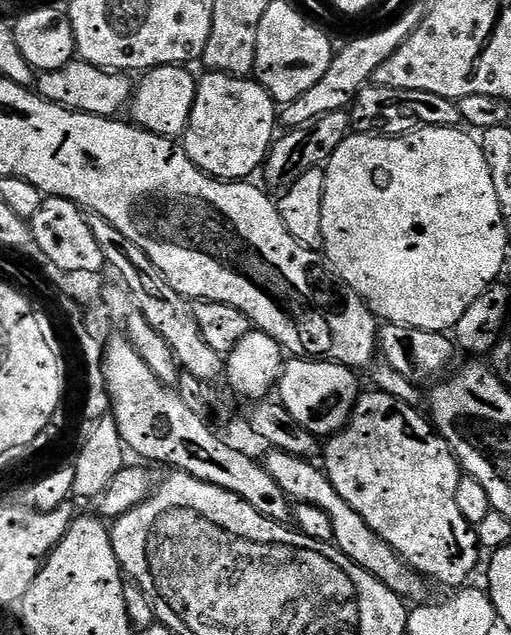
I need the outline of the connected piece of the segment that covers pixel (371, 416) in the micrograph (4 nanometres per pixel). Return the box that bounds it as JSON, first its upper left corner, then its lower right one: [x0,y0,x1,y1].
[322,389,482,589]

